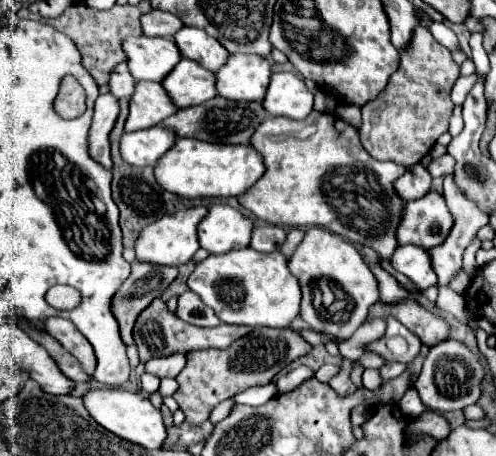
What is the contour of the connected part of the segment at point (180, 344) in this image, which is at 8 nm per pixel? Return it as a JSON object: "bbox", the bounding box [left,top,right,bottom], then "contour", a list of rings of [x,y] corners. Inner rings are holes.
{"bbox":[133,298,253,362],"contour":[[[155,298],[137,318],[135,328],[133,328],[133,338],[139,350],[139,358],[141,362],[147,362],[149,358],[155,356],[171,356],[177,352],[191,352],[191,350],[199,350],[199,348],[227,348],[231,342],[235,342],[235,338],[241,338],[243,334],[249,334],[253,328],[247,326],[231,326],[231,324],[219,324],[215,328],[197,328],[193,324],[183,322],[181,318],[177,318],[173,312],[167,310],[165,302],[161,298]]]}

